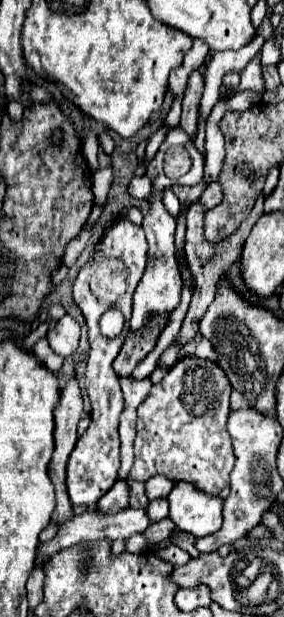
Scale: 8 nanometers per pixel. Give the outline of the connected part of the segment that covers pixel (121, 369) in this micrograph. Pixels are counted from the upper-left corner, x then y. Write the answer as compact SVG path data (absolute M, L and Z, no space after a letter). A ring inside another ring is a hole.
M155 317L151 327L131 331L123 343L123 349L119 351L117 359L113 361L113 369L119 377L129 377L133 369L147 357L147 353L153 351L163 327L167 323L167 317Z

